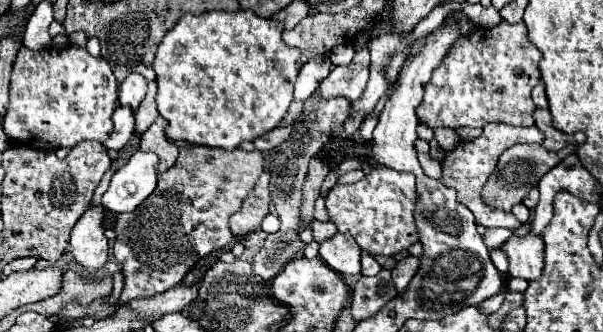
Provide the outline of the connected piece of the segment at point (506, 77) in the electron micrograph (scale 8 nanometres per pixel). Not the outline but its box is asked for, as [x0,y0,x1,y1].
[418,21,542,129]

